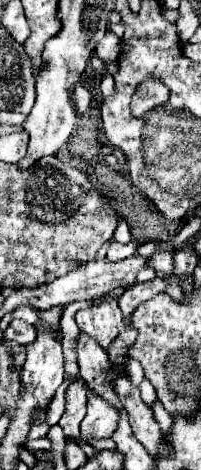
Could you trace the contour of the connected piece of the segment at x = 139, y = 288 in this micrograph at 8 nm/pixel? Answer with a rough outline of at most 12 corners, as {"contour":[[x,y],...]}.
{"contour":[[175,275],[169,279],[135,283],[119,297],[119,305],[129,315],[139,303],[165,291],[169,285],[181,287]]}

